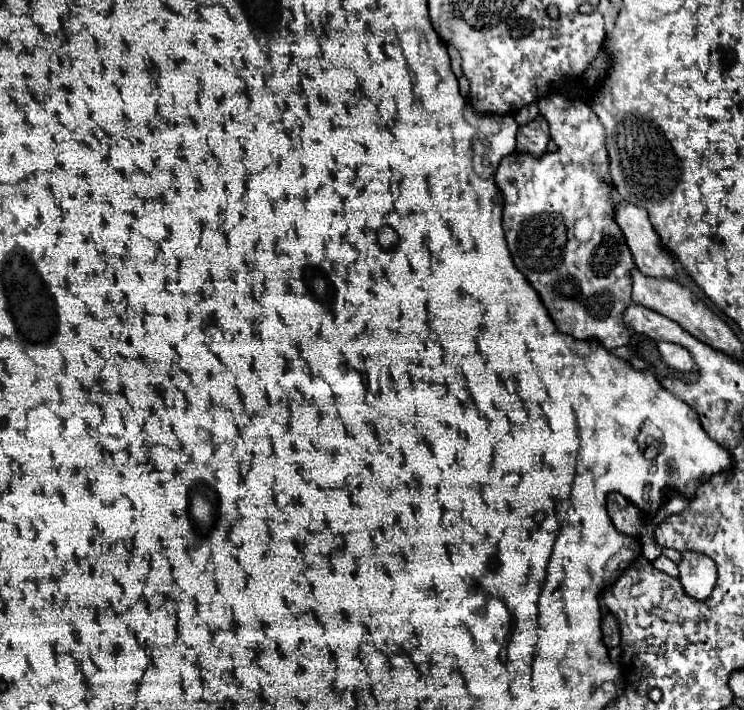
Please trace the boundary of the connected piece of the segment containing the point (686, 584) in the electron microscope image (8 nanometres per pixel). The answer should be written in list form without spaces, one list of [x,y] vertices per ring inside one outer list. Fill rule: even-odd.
[[[684,552],[678,568],[684,592],[696,600],[706,600],[716,584],[714,560],[698,552]]]

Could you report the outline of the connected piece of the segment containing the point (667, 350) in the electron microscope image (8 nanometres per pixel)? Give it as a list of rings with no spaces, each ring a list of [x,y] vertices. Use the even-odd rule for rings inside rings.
[[[660,342],[658,350],[666,362],[668,368],[678,370],[678,372],[688,372],[694,366],[694,358],[690,356],[690,352],[680,346],[680,344],[672,344],[672,342]]]

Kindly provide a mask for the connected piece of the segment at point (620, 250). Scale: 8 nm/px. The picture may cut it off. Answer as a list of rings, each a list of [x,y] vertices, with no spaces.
[[[548,94],[544,98],[538,100],[538,108],[540,108],[540,114],[546,118],[548,126],[550,126],[550,138],[556,142],[558,150],[556,152],[544,152],[542,156],[532,156],[528,152],[512,152],[508,156],[502,158],[498,170],[496,170],[496,184],[498,188],[502,190],[504,194],[504,218],[502,218],[502,226],[504,226],[504,234],[506,234],[506,240],[508,240],[508,248],[510,248],[510,254],[512,254],[512,260],[516,264],[516,268],[528,278],[528,282],[538,290],[544,306],[548,308],[550,312],[550,318],[554,320],[556,328],[564,334],[570,334],[578,340],[588,340],[588,338],[598,338],[608,350],[612,348],[618,348],[618,346],[626,346],[632,338],[632,328],[626,328],[624,324],[624,310],[632,304],[632,278],[630,278],[630,272],[632,268],[636,266],[634,264],[634,258],[626,246],[626,240],[624,240],[624,234],[620,230],[620,226],[616,226],[616,218],[614,218],[614,204],[612,204],[612,178],[610,178],[610,172],[608,172],[608,166],[610,166],[610,160],[608,160],[608,152],[606,152],[606,132],[604,132],[604,126],[600,124],[600,120],[596,118],[596,114],[592,112],[590,104],[586,104],[584,100],[580,98],[574,98],[570,94]]]

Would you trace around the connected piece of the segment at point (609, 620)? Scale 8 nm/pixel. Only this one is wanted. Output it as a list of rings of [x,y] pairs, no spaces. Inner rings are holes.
[[[606,614],[602,618],[602,636],[604,636],[604,644],[608,648],[614,648],[618,646],[620,642],[620,630],[618,630],[618,624],[616,624],[616,618],[612,614]]]

